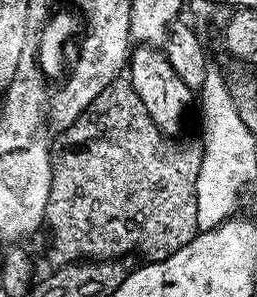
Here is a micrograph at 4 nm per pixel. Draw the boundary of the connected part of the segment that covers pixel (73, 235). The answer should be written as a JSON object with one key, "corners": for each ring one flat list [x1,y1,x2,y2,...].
{"corners":[[121,78,110,82,90,106,79,116,69,128,63,129,64,145,59,145,58,151,54,156,52,165,52,181,50,182,50,198,46,202,46,214,44,215,44,224,46,232,52,235,52,245,48,248,48,256,53,260,53,265,63,266,65,264,74,264,81,260,119,260,129,258,137,252,144,256,145,261,165,260,170,254,182,250,186,242,190,242,196,237,197,232,201,231,198,226,198,202,196,201,196,183,198,182,198,170,202,166,203,147,199,143,191,144,190,141,181,139,177,142,171,136,165,136,154,126,154,118,146,114,146,106,142,106,142,98,134,90,131,80]]}

